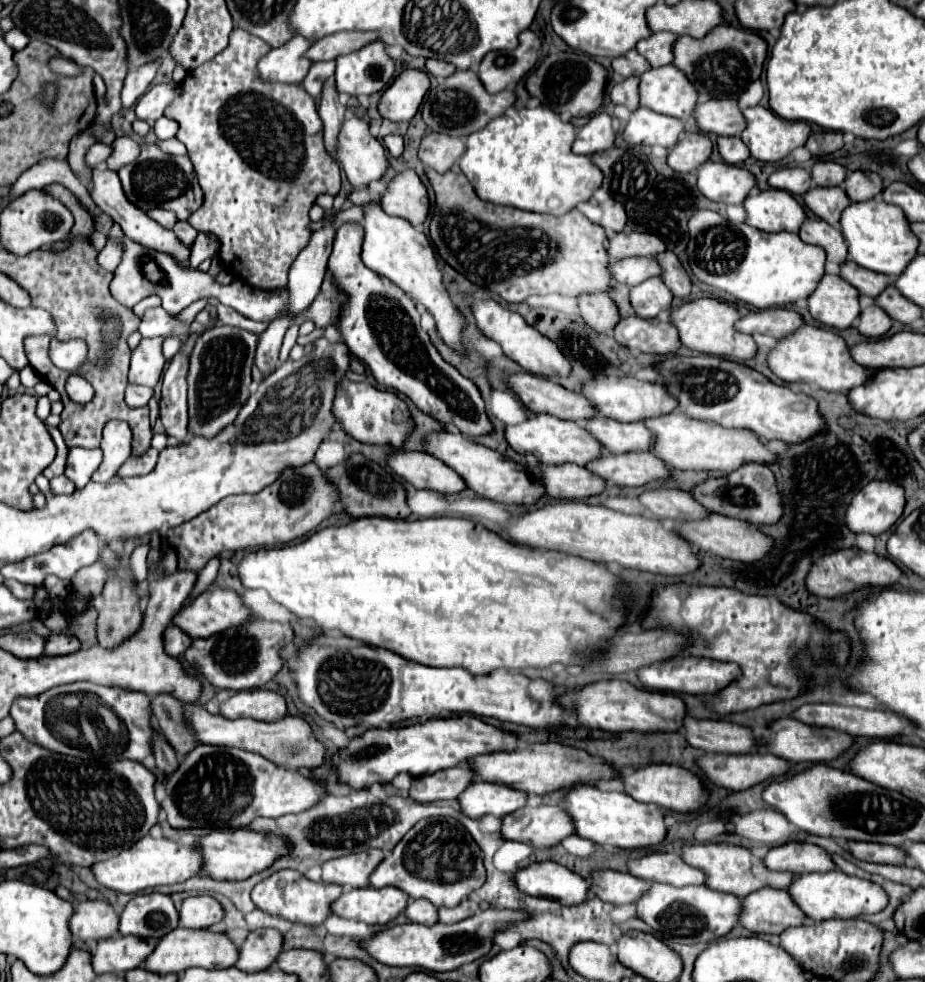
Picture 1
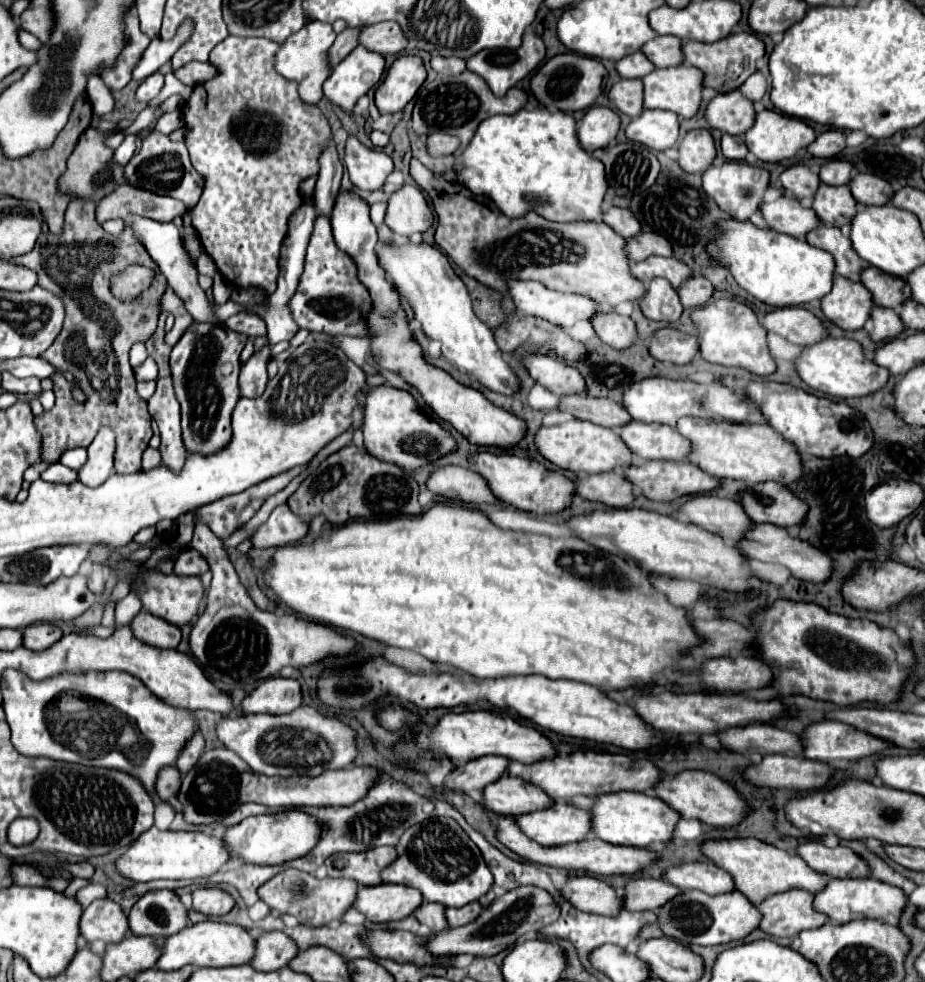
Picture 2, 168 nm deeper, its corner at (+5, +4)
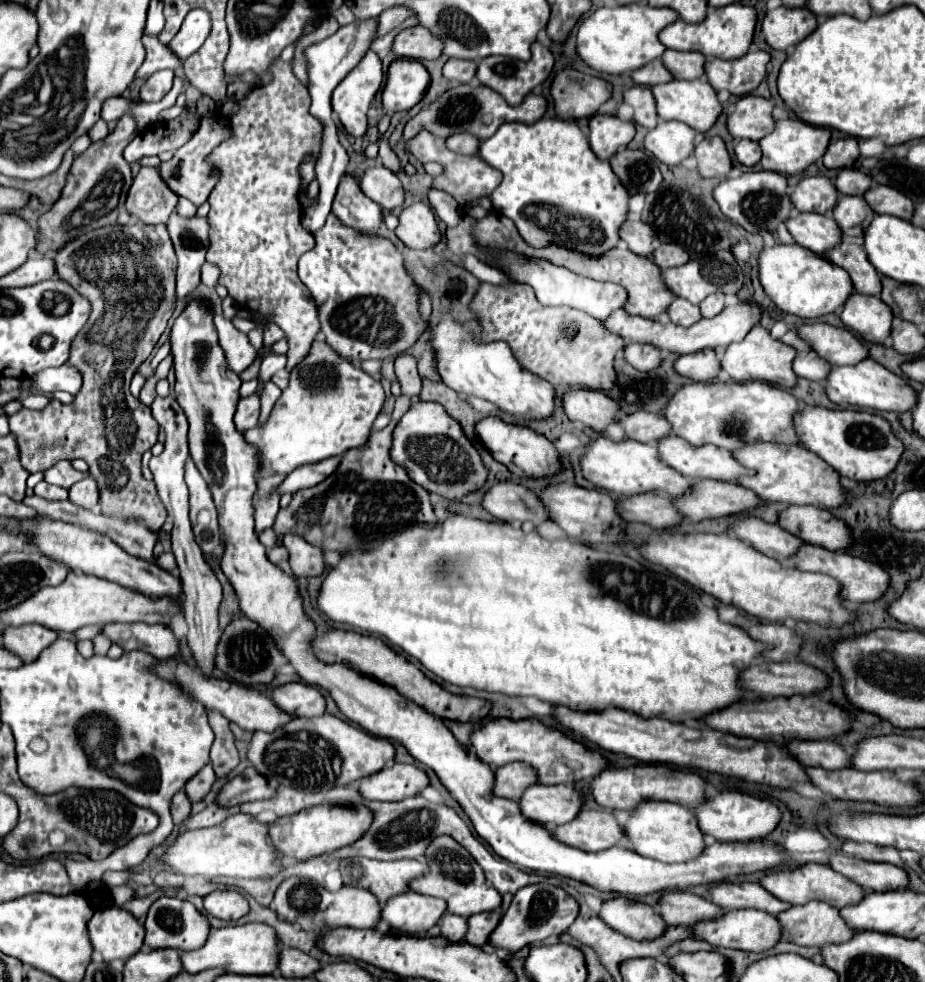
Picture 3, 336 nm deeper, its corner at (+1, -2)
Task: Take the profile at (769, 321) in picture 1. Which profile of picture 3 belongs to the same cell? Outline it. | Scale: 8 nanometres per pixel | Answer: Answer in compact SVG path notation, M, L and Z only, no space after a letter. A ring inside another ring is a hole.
M812 322L796 328L796 334L830 364L854 364L868 356L868 348L846 328Z

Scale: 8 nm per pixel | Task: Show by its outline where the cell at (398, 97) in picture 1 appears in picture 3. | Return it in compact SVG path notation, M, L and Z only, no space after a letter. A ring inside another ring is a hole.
M394 60L388 68L386 86L382 90L382 106L386 114L404 112L416 106L430 86L430 74L422 62Z

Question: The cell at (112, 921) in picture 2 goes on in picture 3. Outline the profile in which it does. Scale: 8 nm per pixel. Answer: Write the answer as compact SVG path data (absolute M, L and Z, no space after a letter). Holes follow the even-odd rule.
M108 906L96 910L88 922L90 942L94 950L102 952L104 960L126 960L138 952L144 942L144 926L124 908Z

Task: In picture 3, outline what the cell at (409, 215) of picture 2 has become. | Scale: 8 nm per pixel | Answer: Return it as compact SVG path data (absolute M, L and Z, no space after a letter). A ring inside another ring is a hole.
M416 200L408 208L404 208L400 212L398 220L400 220L400 224L394 232L408 248L424 250L424 248L438 244L442 238L432 208L420 200Z

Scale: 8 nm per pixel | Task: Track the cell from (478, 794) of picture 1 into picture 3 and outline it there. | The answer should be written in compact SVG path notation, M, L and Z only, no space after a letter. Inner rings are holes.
M532 784L522 792L518 806L530 822L556 828L570 822L580 812L582 800L580 794L568 786Z

